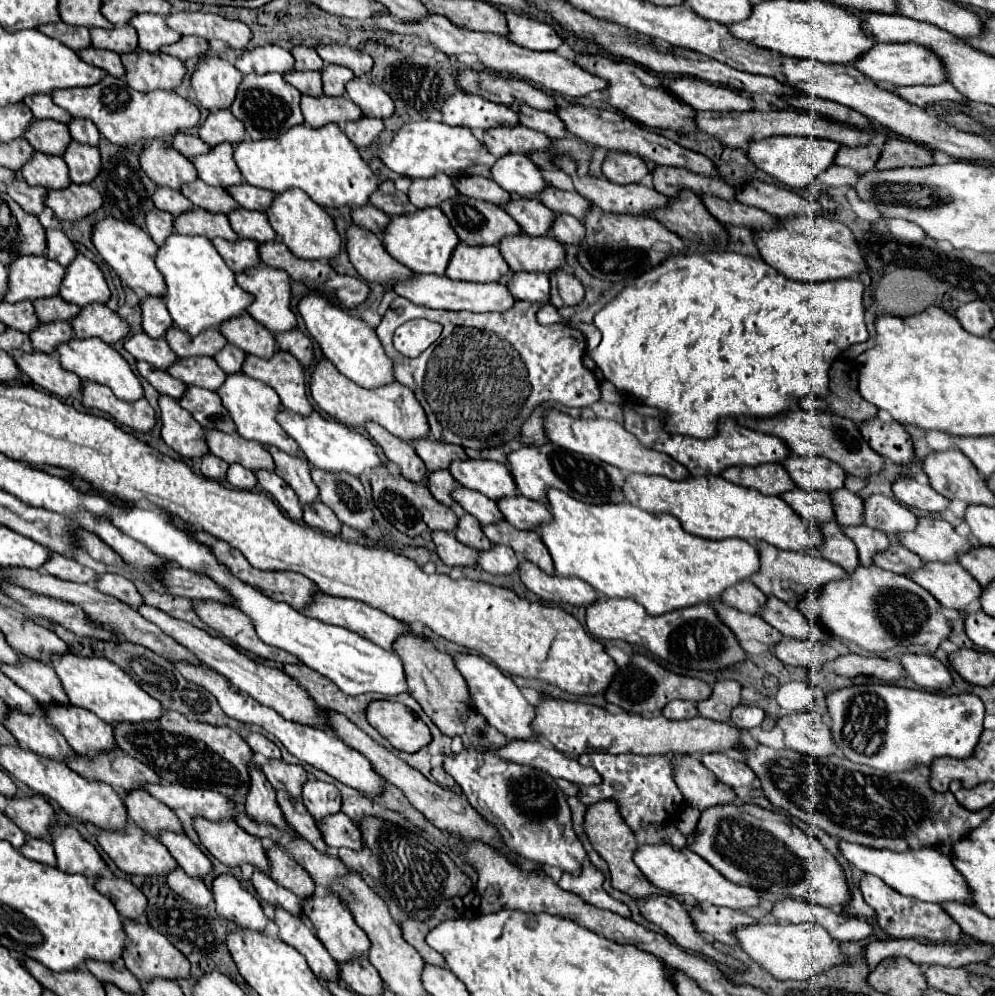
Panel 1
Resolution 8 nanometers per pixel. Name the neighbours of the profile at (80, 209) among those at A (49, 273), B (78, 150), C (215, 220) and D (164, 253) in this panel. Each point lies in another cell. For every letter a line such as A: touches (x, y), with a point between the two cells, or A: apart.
A: apart
B: touches (81, 183)
C: apart
D: apart

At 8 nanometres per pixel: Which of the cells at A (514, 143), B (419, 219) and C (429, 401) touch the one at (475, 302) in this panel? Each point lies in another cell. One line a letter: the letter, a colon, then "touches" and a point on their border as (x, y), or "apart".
A: apart
B: touches (430, 273)
C: touches (454, 310)

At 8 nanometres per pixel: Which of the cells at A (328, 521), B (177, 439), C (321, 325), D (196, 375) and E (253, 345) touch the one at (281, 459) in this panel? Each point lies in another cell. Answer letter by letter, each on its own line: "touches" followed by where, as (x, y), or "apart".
A: touches (310, 502)
B: apart
C: apart
D: apart
E: apart

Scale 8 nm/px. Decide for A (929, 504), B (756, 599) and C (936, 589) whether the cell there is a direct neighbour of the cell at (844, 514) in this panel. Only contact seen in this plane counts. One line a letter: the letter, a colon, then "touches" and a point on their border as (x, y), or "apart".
A: apart
B: apart
C: apart

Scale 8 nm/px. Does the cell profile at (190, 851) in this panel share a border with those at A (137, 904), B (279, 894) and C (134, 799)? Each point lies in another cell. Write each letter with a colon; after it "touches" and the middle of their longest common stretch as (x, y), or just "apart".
A: apart
B: apart
C: touches (169, 830)

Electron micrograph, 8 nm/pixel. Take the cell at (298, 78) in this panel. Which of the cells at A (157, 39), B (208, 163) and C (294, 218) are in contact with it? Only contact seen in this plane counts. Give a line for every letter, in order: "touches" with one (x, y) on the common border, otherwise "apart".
A: apart
B: apart
C: apart

